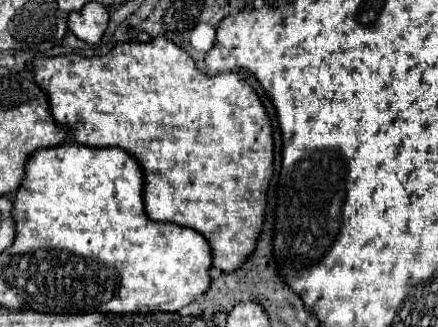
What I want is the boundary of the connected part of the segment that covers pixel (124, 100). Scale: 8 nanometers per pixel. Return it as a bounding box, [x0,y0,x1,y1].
[32,38,274,272]

